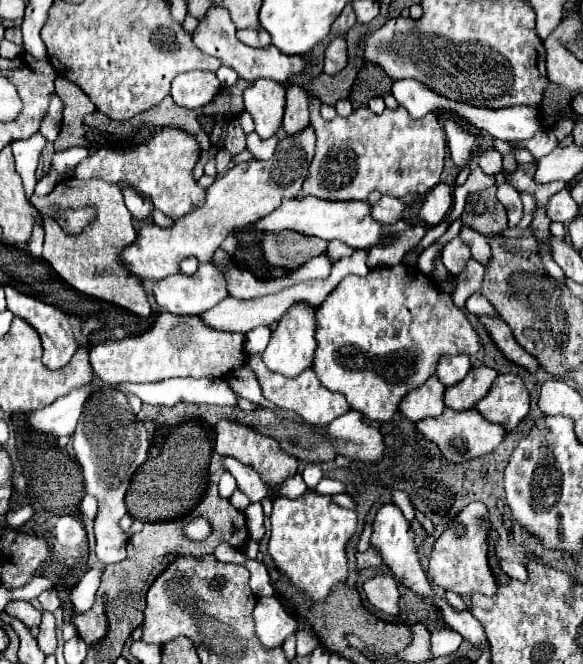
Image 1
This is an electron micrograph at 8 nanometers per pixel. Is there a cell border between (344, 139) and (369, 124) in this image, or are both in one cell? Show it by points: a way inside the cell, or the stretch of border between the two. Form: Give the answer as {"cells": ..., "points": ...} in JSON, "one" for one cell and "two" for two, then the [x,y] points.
{"cells":"one","points":[[357,135]]}

